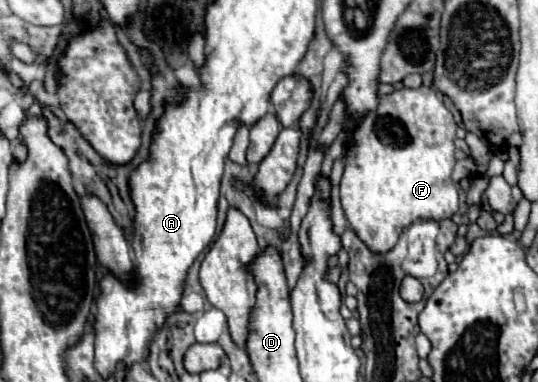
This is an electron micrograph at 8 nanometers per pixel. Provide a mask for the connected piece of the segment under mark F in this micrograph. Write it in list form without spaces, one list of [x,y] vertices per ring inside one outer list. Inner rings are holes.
[[[424,85],[418,89],[404,87],[400,91],[382,95],[378,107],[364,115],[344,155],[346,167],[340,183],[340,199],[348,223],[370,249],[386,253],[396,245],[400,233],[416,219],[424,217],[440,221],[458,211],[458,191],[452,181],[452,169],[456,163],[454,137],[456,121],[452,113],[446,109],[436,91]]]

